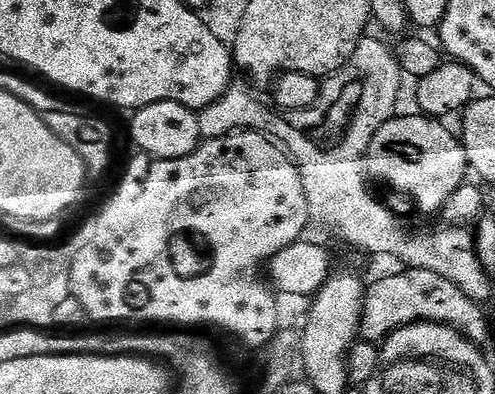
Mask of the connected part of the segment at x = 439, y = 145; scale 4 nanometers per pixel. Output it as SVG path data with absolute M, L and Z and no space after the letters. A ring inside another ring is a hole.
M416 114L388 119L374 133L365 154L365 173L370 180L378 179L406 191L417 202L419 210L440 212L466 180L470 166L460 138L441 124L444 122Z

